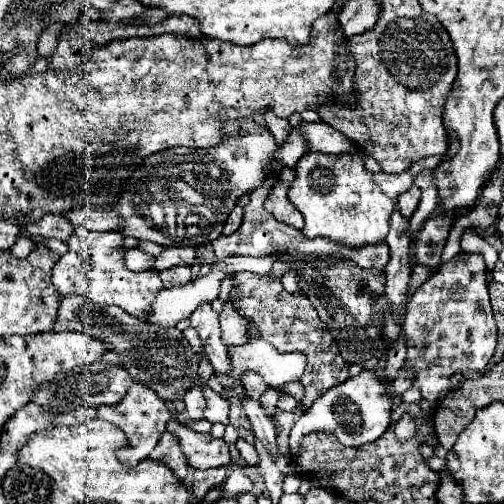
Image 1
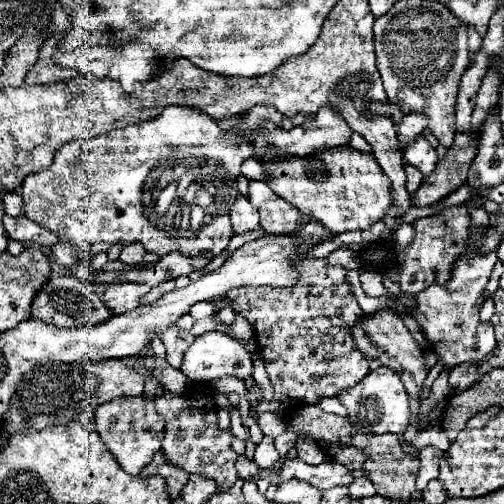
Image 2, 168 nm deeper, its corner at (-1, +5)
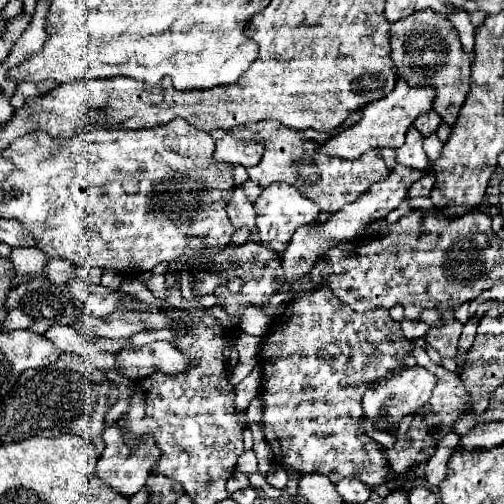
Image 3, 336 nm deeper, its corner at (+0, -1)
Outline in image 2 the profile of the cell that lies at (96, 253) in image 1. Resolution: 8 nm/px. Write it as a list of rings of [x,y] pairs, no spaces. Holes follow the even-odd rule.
[[[125,282],[125,284],[101,284],[105,304],[113,314],[123,314],[139,306],[139,298],[147,292],[145,284]]]

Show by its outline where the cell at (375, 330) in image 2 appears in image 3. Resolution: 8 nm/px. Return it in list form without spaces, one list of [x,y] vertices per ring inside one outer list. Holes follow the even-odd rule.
[[[414,346],[414,348],[412,348],[412,356],[416,358],[416,364],[428,368],[428,370],[436,376],[438,382],[436,382],[436,386],[434,386],[434,390],[432,390],[430,400],[428,400],[428,402],[418,410],[418,414],[412,418],[406,438],[398,438],[396,444],[394,444],[394,448],[388,448],[388,450],[386,450],[386,452],[388,452],[390,466],[392,466],[392,470],[396,470],[396,472],[402,472],[406,466],[414,464],[414,456],[418,456],[420,452],[424,454],[424,456],[420,456],[420,458],[428,460],[430,454],[434,452],[434,446],[438,444],[438,440],[440,440],[444,434],[450,432],[450,426],[454,424],[454,420],[458,420],[458,416],[462,416],[462,412],[466,412],[466,410],[470,408],[466,388],[464,388],[464,384],[462,384],[462,380],[458,378],[456,372],[450,372],[450,370],[446,370],[444,366],[434,364],[434,362],[428,358],[428,354],[426,354],[424,348],[416,348],[416,346]]]

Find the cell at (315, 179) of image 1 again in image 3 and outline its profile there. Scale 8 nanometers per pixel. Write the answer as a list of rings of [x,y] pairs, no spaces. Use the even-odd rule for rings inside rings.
[[[258,122],[258,124],[248,124],[248,126],[238,126],[232,132],[242,140],[250,140],[258,136],[266,144],[260,164],[250,168],[250,180],[254,180],[260,188],[266,188],[274,182],[296,184],[298,190],[302,190],[302,194],[306,194],[316,206],[320,206],[321,211],[330,214],[358,200],[366,190],[370,190],[374,182],[382,182],[390,174],[382,158],[378,158],[376,150],[362,154],[354,162],[346,162],[342,158],[330,158],[330,156],[318,154],[314,150],[312,140],[302,138],[300,132],[294,132],[278,122]]]

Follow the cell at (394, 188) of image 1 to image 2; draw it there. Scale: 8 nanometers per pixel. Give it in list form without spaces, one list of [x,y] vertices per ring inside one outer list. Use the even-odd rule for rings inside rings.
[[[405,166],[405,174],[407,174],[407,184],[405,184],[407,192],[413,194],[419,188],[419,184],[423,182],[423,174],[413,166]]]

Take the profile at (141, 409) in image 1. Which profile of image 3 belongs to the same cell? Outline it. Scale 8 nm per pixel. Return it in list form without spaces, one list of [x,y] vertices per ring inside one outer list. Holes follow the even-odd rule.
[[[114,422],[114,424],[108,424],[104,428],[104,434],[102,434],[104,442],[106,442],[106,448],[104,448],[104,454],[102,458],[98,460],[98,466],[96,466],[96,474],[98,478],[102,478],[108,486],[114,486],[114,490],[126,494],[126,496],[132,496],[136,492],[140,492],[140,488],[146,484],[146,478],[152,474],[158,458],[160,458],[160,450],[154,442],[154,438],[150,434],[142,434],[142,436],[136,436],[136,448],[132,450],[124,438],[122,438],[122,430],[120,426]]]

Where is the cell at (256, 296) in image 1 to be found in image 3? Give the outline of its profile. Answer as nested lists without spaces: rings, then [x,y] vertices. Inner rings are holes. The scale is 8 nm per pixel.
[[[318,260],[313,267],[310,278],[315,289],[288,304],[284,314],[278,316],[274,330],[260,346],[262,430],[274,452],[274,460],[286,470],[294,468],[300,474],[324,474],[332,482],[350,476],[362,480],[366,486],[376,486],[388,478],[388,462],[382,446],[368,438],[356,422],[362,418],[360,398],[366,386],[392,370],[402,370],[398,358],[410,354],[412,344],[402,334],[400,322],[392,320],[388,314],[358,314],[346,306],[323,282],[324,276],[331,273],[326,260]]]

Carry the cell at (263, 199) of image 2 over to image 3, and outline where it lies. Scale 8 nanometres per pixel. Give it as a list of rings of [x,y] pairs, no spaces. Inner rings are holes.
[[[274,184],[262,190],[262,194],[256,198],[254,202],[254,210],[256,210],[256,226],[260,232],[260,240],[264,246],[272,248],[272,250],[282,250],[282,246],[286,246],[286,242],[290,242],[292,234],[310,222],[318,220],[318,206],[314,206],[314,202],[306,196],[302,196],[294,186],[290,184]]]

